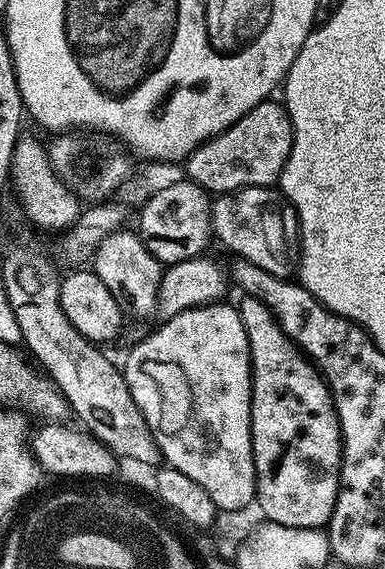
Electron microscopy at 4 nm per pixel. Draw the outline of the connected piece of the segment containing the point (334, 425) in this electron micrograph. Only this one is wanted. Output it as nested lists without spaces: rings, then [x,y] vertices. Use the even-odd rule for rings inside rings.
[[[250,298],[245,305],[240,305],[241,321],[245,323],[245,329],[249,331],[249,351],[253,366],[253,461],[257,464],[257,495],[256,507],[261,507],[261,512],[266,521],[283,526],[291,526],[295,530],[309,530],[305,528],[321,528],[333,519],[337,510],[337,497],[343,487],[341,483],[341,465],[343,463],[343,433],[341,419],[337,416],[337,403],[334,400],[334,390],[323,372],[302,349],[298,348],[292,340],[288,339],[284,332],[271,322],[271,313],[260,300]]]

